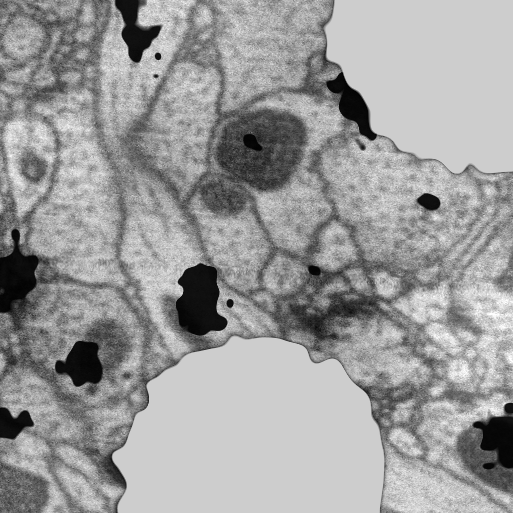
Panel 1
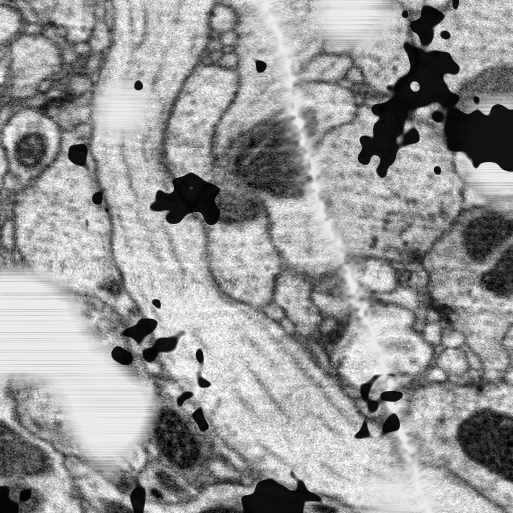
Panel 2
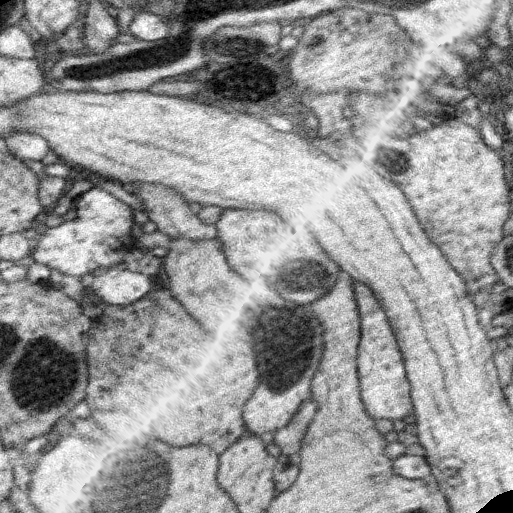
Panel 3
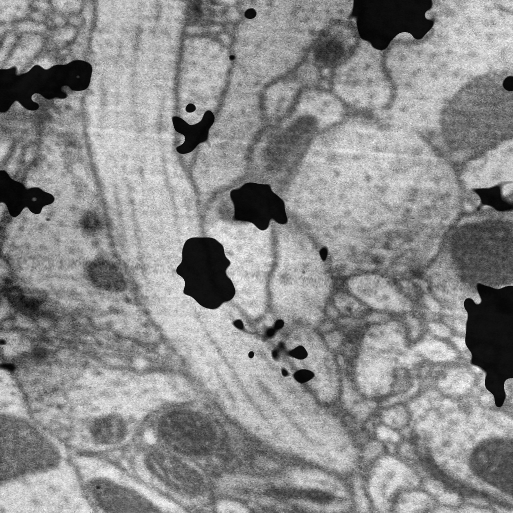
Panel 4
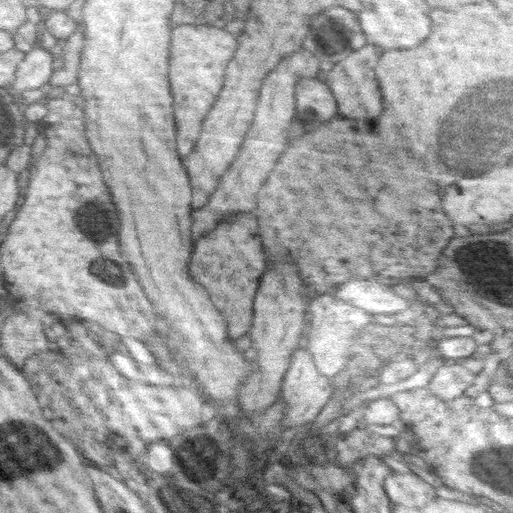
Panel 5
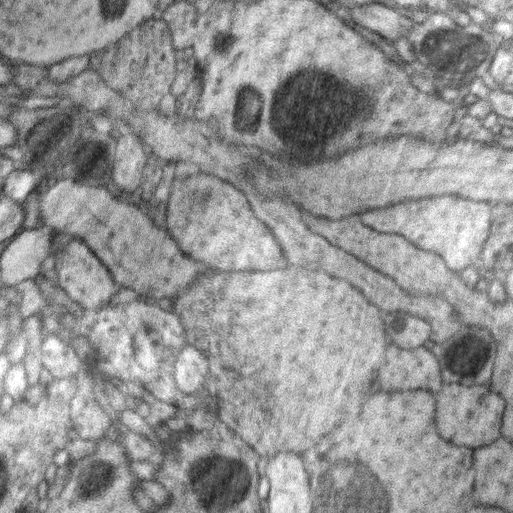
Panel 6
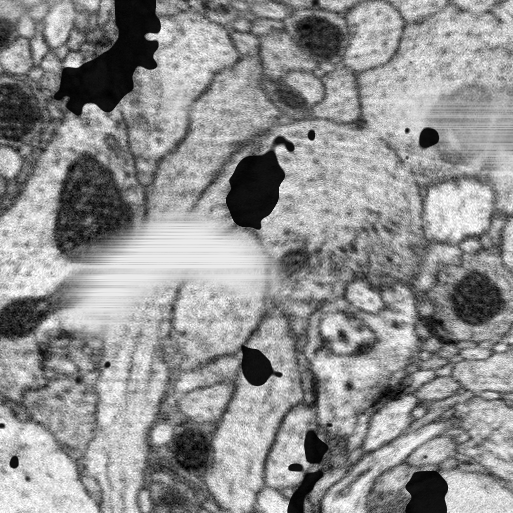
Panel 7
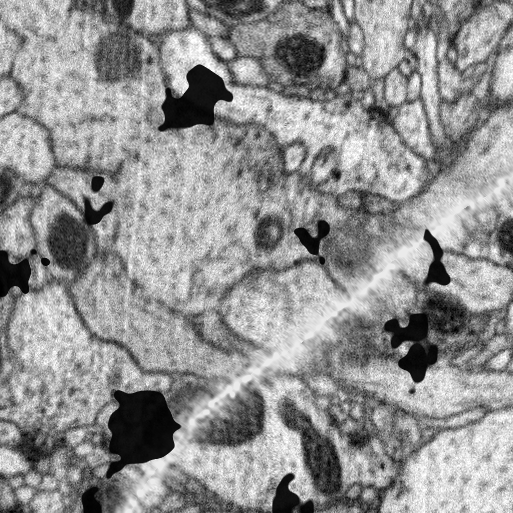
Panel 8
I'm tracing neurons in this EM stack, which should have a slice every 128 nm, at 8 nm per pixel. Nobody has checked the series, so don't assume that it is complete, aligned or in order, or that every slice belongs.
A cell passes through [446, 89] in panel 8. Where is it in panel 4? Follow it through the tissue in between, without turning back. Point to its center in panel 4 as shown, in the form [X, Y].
[410, 511]

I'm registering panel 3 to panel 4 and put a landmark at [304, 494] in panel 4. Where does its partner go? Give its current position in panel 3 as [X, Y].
[95, 71]

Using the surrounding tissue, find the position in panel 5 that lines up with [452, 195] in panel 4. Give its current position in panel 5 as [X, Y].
[448, 212]

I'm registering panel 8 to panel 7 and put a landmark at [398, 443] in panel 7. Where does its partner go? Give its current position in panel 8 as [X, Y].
[433, 124]

